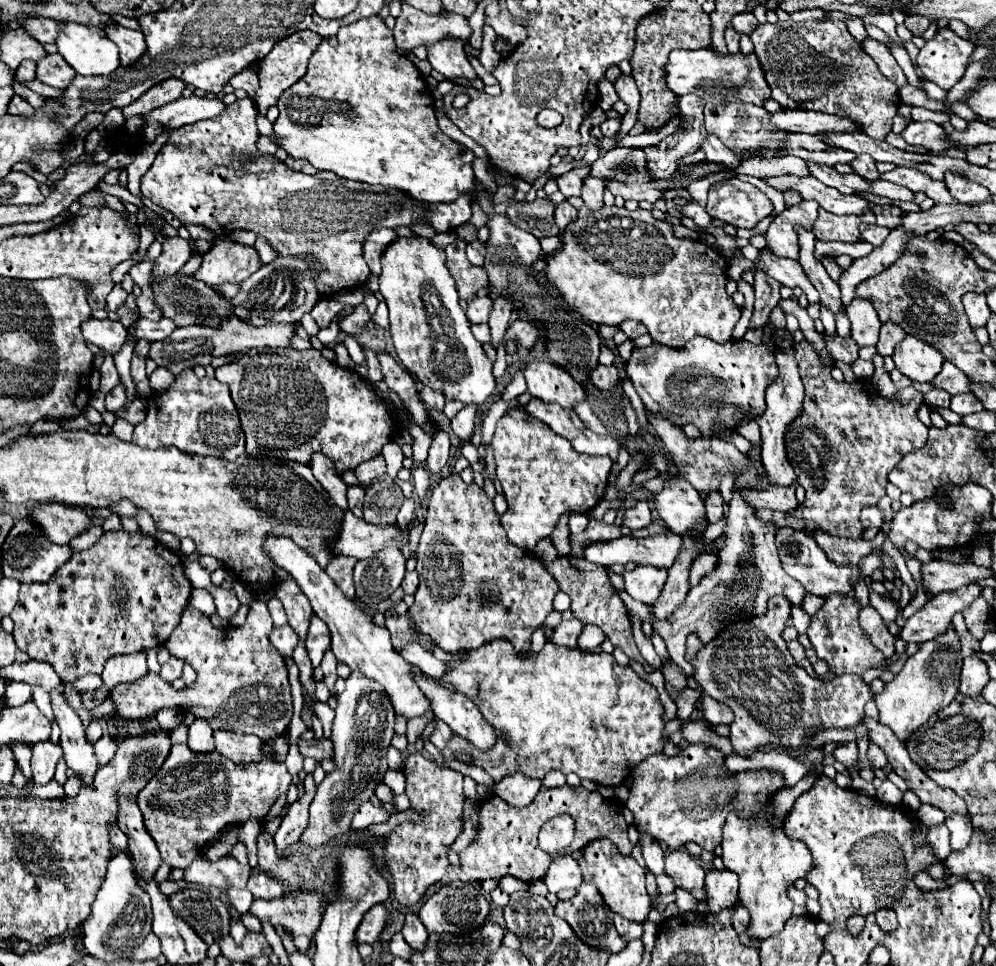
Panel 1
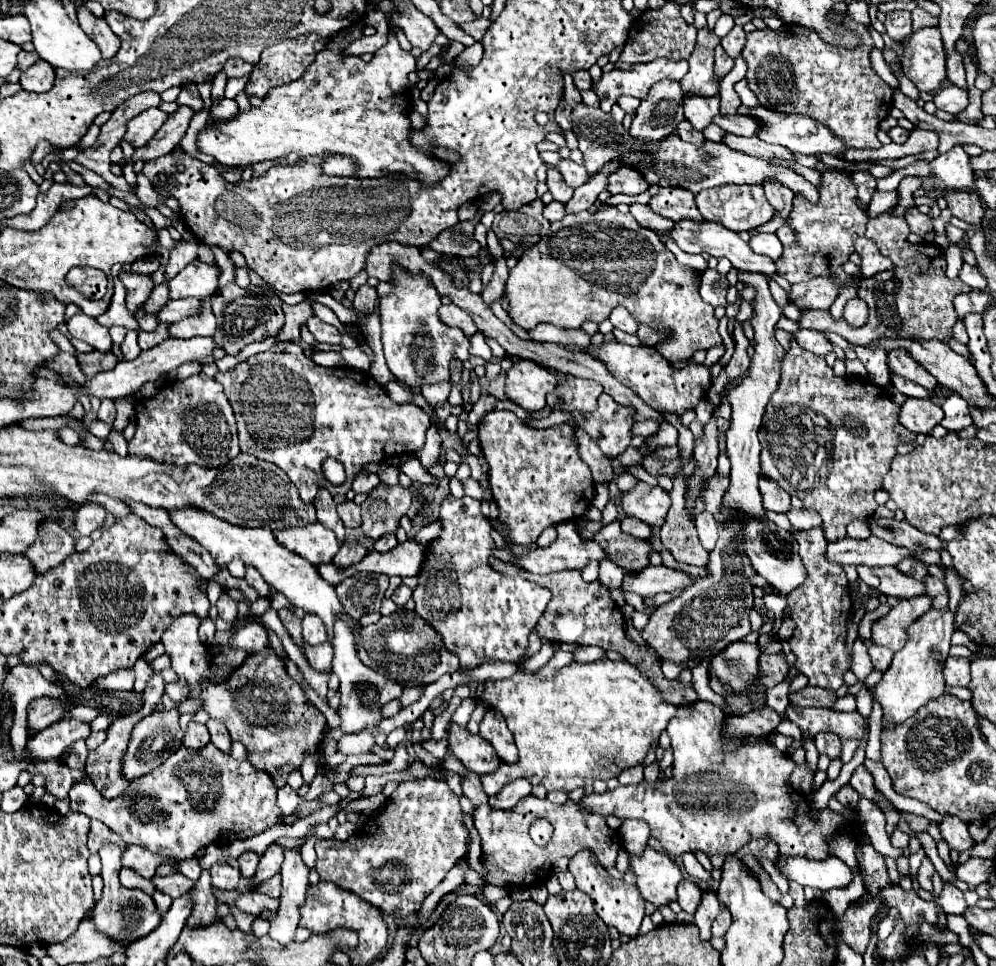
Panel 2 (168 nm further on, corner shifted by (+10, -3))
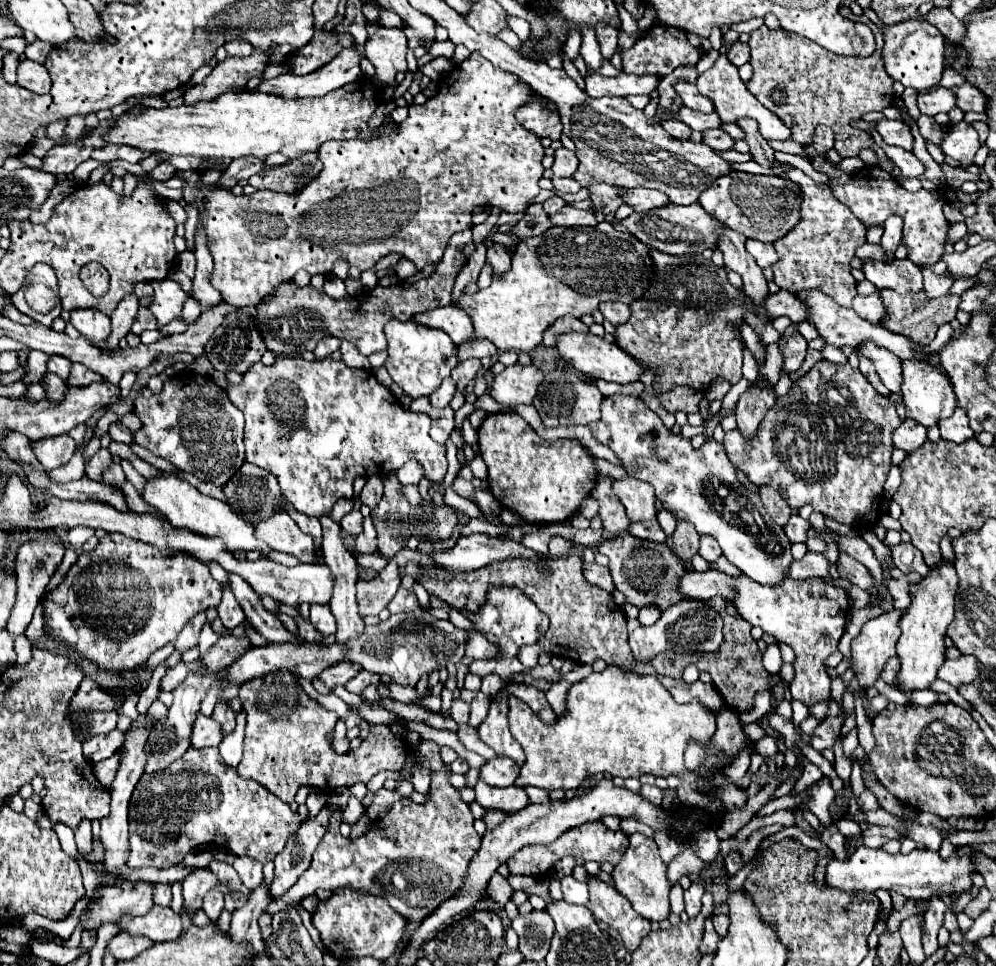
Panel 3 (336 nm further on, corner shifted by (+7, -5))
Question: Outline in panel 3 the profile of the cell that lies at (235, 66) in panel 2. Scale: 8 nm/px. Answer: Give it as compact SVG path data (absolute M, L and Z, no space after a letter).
M235 38L225 44L225 50L231 58L247 58L247 56L251 56L253 46L249 46L249 42L245 42L243 38Z

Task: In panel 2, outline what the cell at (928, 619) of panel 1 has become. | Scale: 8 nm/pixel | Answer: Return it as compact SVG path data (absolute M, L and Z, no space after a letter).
M914 596L914 600L900 600L886 616L872 624L872 642L878 646L886 646L890 650L902 650L908 634L906 628L918 620L928 608L932 600L928 596Z

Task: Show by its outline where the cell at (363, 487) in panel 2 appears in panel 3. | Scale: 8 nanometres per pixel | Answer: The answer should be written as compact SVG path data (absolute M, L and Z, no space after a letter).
M373 474L373 476L367 478L367 484L365 484L365 488L361 490L359 498L361 498L363 504L367 504L369 508L373 508L373 506L377 506L381 494L383 494L383 482L381 482L381 476Z

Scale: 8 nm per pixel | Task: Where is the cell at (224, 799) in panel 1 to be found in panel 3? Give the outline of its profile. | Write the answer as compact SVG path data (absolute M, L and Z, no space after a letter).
M189 748L183 758L173 762L167 770L157 774L143 774L137 782L131 802L129 802L129 868L167 868L173 864L181 864L189 850L197 846L219 846L227 848L237 856L251 856L265 864L273 860L277 852L285 848L285 842L297 832L301 826L301 818L297 812L289 808L283 800L279 800L273 792L265 790L259 782L251 778L241 778L235 768L227 766L217 748L195 750Z

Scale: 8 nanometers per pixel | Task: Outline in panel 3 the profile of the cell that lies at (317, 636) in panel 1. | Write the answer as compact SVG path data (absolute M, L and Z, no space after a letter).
M313 604L311 606L311 622L321 636L335 634L335 618L329 610L329 604Z

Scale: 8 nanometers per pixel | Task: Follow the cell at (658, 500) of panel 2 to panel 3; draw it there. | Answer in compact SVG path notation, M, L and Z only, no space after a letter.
M627 476L623 480L613 482L613 492L621 500L621 504L625 506L629 520L647 522L647 520L657 518L655 492L653 492L653 486L649 486L647 482Z

